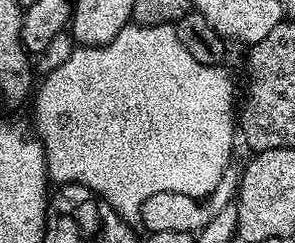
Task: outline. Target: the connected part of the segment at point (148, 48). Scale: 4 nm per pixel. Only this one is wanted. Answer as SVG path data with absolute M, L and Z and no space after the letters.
M160 23L150 27L130 25L124 27L116 37L102 47L74 46L67 61L50 75L44 76L35 91L37 104L33 107L32 122L35 124L37 138L45 147L45 169L49 172L50 180L57 185L78 183L91 189L103 201L107 201L107 205L111 205L115 213L119 213L124 223L130 225L140 220L143 201L147 201L147 197L155 197L155 193L187 193L187 197L204 199L213 192L215 185L219 185L219 177L223 177L223 173L231 165L232 159L229 158L233 155L235 99L233 103L233 83L225 69L221 65L208 67L195 61L195 57L191 57L191 53L183 49L183 41L179 41L176 26L172 23Z

